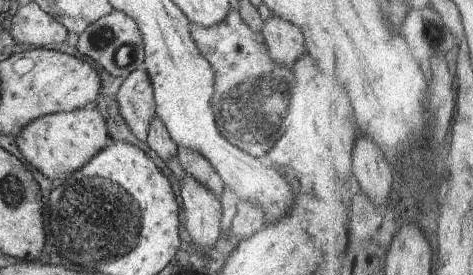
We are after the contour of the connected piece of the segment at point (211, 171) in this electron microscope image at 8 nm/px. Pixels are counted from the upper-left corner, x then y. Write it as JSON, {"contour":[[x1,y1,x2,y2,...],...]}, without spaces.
{"contour":[[179,148,176,155,186,174,196,178,196,182,200,182,204,188,208,188,214,196,220,198,224,190,222,176,216,172,216,168,212,168,212,164,204,156,194,152,192,148]]}

